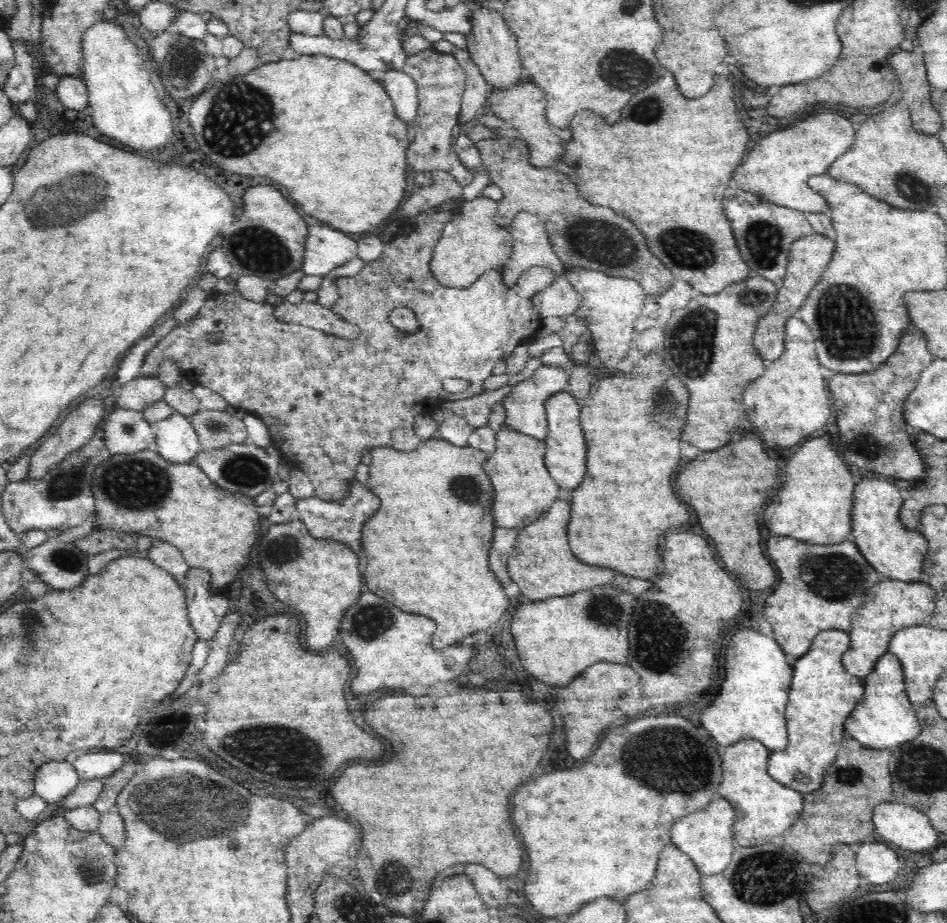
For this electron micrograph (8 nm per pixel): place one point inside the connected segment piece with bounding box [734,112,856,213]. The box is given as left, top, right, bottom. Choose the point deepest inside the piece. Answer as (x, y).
(778, 167)

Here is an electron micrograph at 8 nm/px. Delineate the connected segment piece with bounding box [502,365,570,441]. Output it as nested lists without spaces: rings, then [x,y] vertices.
[[[542,365],[538,370],[535,370],[532,376],[516,383],[511,394],[502,402],[507,410],[504,426],[544,441],[549,431],[547,412],[545,411],[546,401],[553,394],[564,390],[569,381],[569,370],[570,367]]]

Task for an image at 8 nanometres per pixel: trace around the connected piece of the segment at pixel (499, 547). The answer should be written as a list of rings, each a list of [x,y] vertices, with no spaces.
[[[496,528],[496,532],[494,532],[490,568],[500,578],[500,582],[506,584],[506,587],[512,582],[507,569],[508,558],[511,557],[511,552],[514,550],[519,532],[519,528]]]

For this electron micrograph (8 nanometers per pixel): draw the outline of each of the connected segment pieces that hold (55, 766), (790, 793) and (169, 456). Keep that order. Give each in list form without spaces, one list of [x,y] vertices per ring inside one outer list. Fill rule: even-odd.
[[[45,762],[35,772],[33,794],[41,796],[46,802],[57,803],[68,796],[80,781],[77,770],[70,762]]]
[[[752,738],[738,741],[734,746],[720,748],[724,780],[718,788],[718,794],[729,800],[735,809],[734,836],[737,846],[762,846],[778,841],[794,826],[803,812],[804,797],[800,792],[780,784],[768,773],[768,762],[772,752],[763,742]],[[772,838],[772,840],[770,840]]]
[[[175,411],[151,425],[158,443],[156,451],[168,462],[191,462],[202,451],[198,433],[188,416]]]

